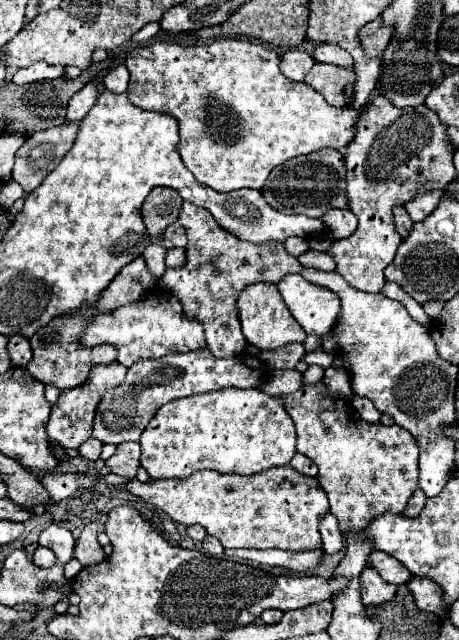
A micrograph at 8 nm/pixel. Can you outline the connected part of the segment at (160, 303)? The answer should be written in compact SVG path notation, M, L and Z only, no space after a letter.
M167 291L149 293L139 299L139 303L119 307L113 313L103 313L95 317L95 323L87 327L87 335L81 339L83 345L93 347L101 343L111 343L117 347L117 361L131 367L139 359L161 359L171 353L197 351L205 347L203 327L195 321L187 321L181 303Z

